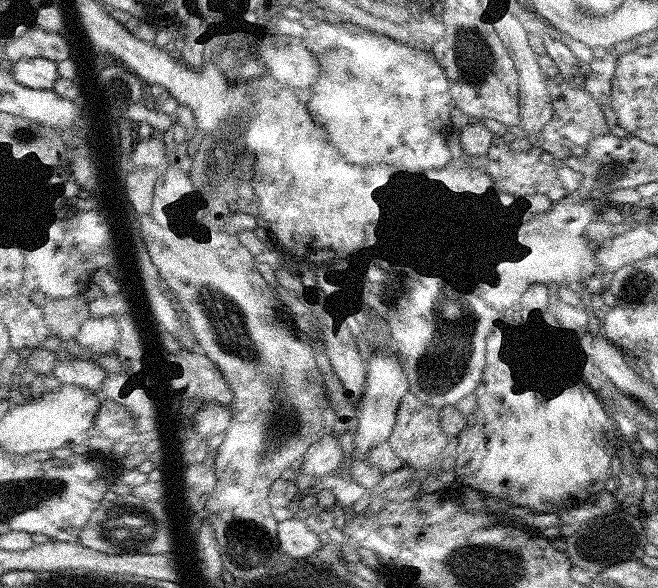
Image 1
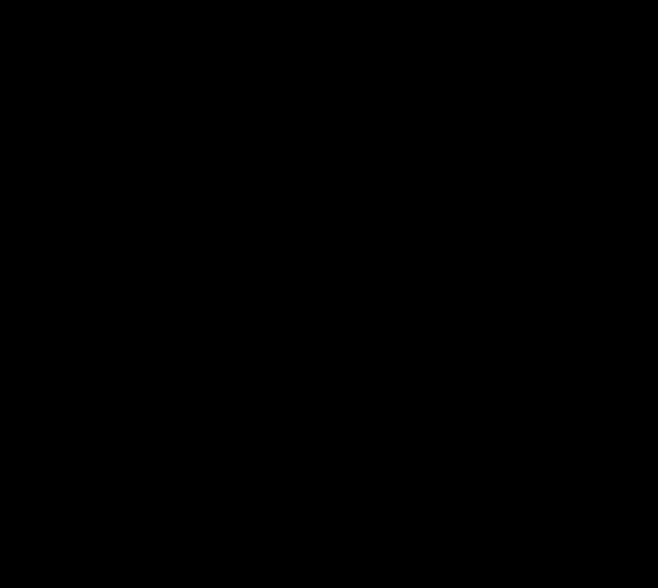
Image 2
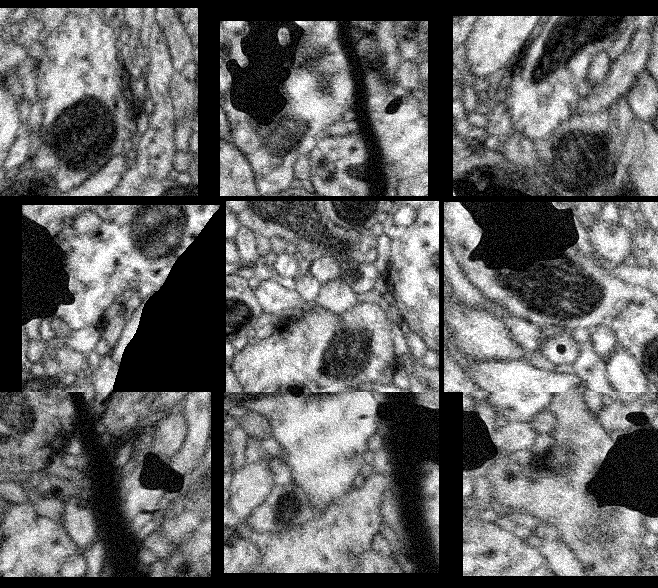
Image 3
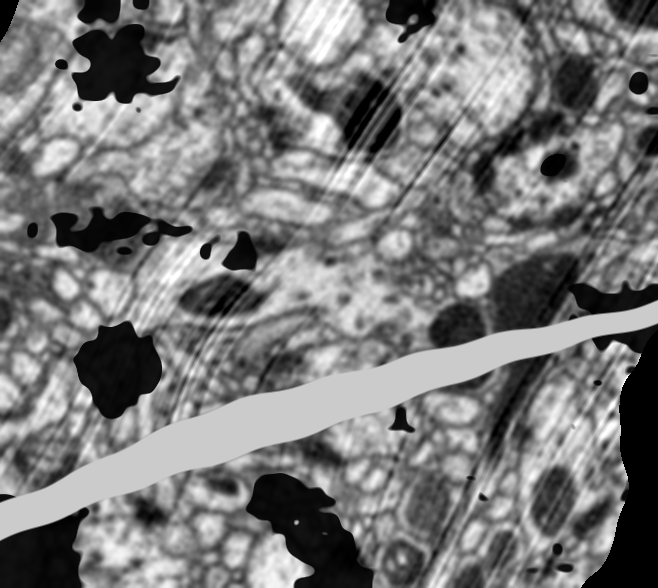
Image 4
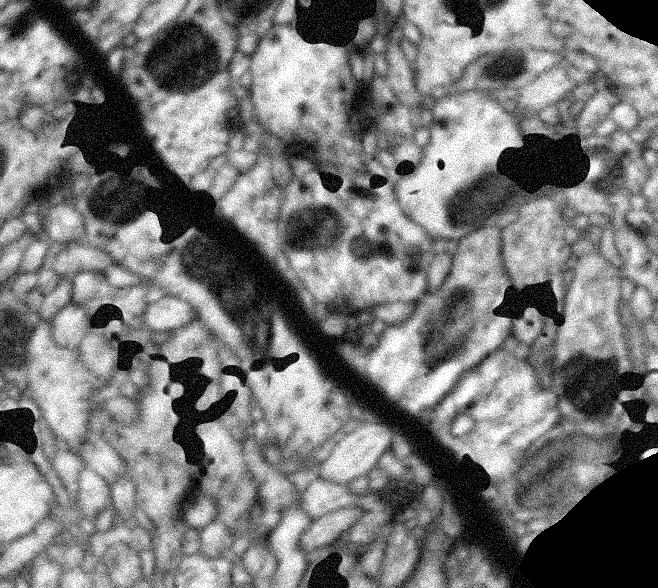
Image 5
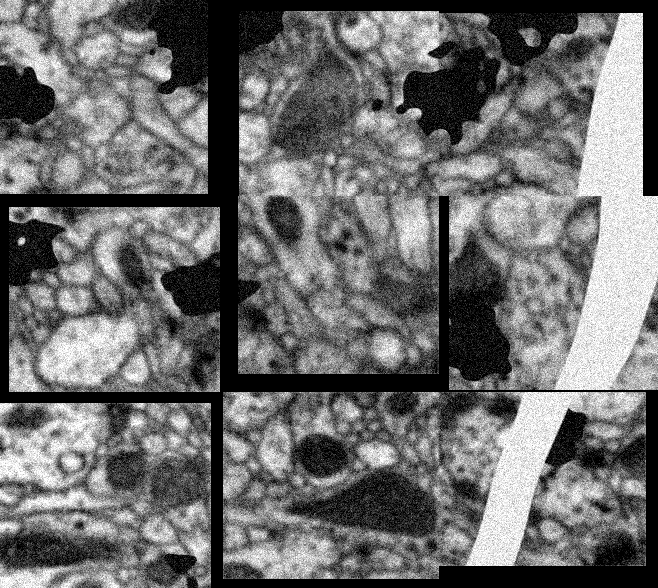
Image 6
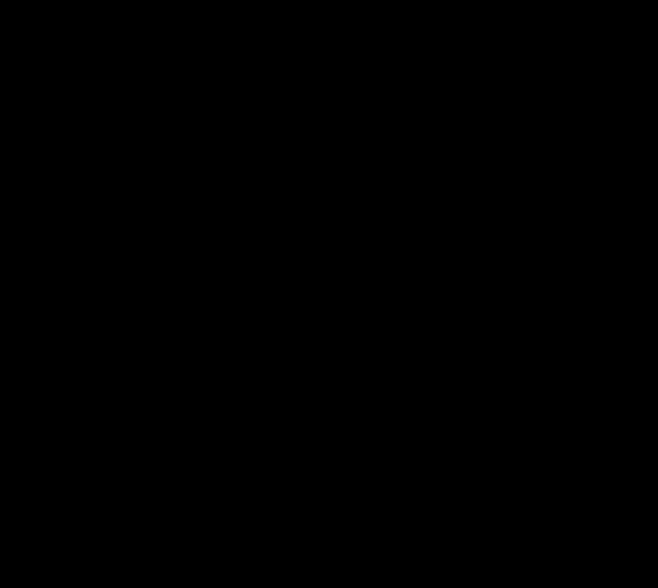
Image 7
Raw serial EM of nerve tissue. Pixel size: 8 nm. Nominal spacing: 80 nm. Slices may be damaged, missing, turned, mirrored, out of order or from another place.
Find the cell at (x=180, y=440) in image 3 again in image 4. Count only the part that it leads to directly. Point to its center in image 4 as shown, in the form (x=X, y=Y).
(x=82, y=315)

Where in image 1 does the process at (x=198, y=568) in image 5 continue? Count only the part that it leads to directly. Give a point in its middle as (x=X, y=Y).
(x=63, y=256)

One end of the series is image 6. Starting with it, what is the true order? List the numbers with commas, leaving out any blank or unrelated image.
6, 4, 1, 5, 3

